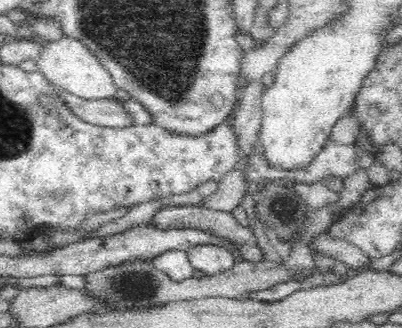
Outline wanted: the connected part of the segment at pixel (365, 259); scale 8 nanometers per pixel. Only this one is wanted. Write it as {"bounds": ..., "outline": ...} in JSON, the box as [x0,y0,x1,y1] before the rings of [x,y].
{"bounds":[310,232,372,273],"outline":[[[325,232],[318,234],[310,245],[311,251],[318,251],[324,255],[330,255],[340,262],[346,263],[349,268],[354,268],[358,273],[364,272],[370,264],[372,257],[364,254],[359,246],[340,240],[339,238],[330,238]]]}

